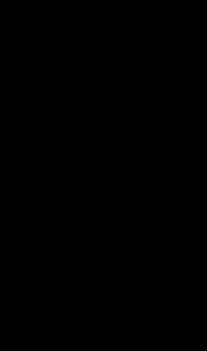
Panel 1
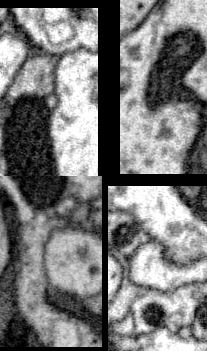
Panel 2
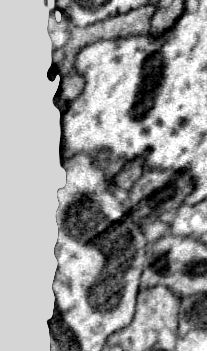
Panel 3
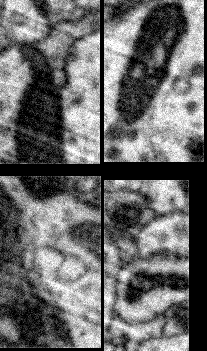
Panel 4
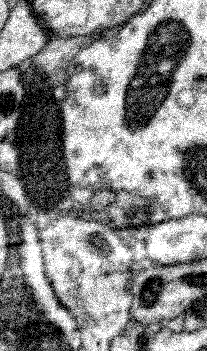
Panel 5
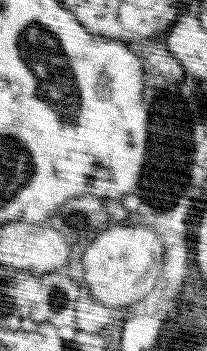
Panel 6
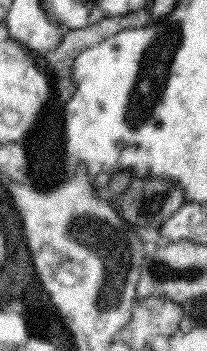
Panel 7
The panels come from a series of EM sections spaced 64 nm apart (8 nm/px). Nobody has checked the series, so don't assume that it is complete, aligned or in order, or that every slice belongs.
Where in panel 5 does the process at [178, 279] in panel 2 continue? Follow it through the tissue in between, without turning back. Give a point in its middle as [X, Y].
[195, 236]

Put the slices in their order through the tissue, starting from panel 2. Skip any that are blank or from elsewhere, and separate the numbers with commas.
2, 6, 5, 4, 7, 3

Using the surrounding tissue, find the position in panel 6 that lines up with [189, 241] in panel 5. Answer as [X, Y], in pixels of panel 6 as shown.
[17, 241]

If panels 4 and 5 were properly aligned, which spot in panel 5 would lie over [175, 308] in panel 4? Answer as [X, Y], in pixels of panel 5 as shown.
[193, 304]

